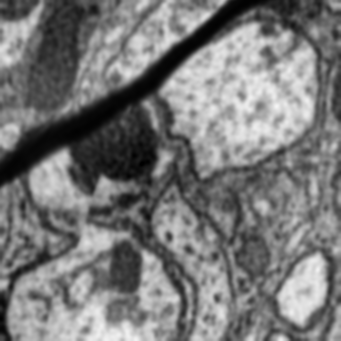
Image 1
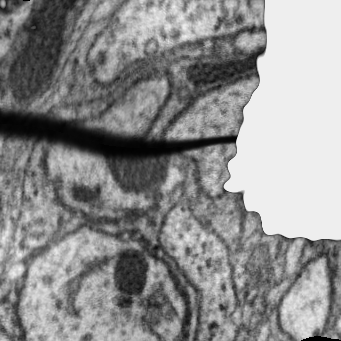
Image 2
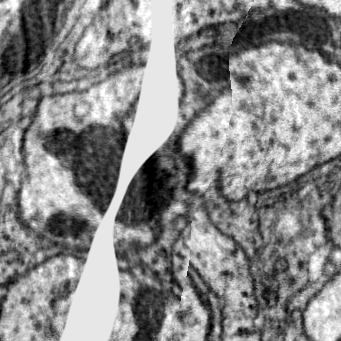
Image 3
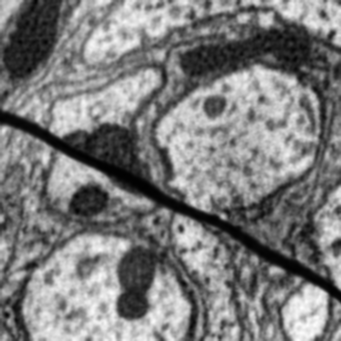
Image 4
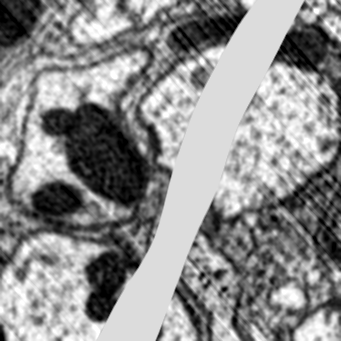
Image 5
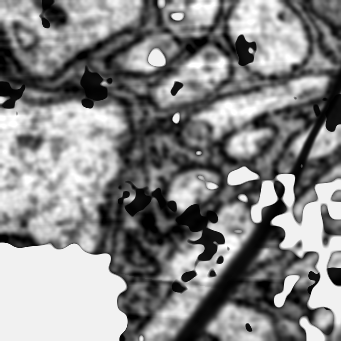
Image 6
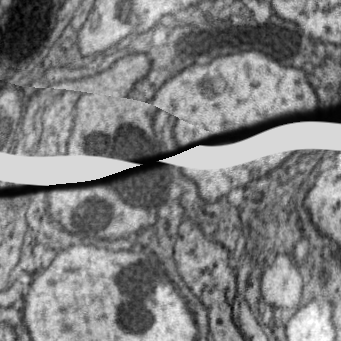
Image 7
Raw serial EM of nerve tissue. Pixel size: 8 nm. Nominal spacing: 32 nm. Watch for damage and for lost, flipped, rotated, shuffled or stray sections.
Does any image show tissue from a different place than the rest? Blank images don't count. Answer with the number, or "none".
6

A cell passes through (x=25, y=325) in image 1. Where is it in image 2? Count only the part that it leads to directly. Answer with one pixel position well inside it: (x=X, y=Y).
(x=96, y=301)

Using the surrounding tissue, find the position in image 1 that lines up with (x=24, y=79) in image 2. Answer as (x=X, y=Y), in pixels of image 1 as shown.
(x=44, y=89)

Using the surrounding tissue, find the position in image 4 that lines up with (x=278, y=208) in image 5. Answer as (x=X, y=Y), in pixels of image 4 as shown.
(x=247, y=209)

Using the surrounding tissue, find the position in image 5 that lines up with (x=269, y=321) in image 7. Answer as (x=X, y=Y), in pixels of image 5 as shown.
(x=272, y=327)

